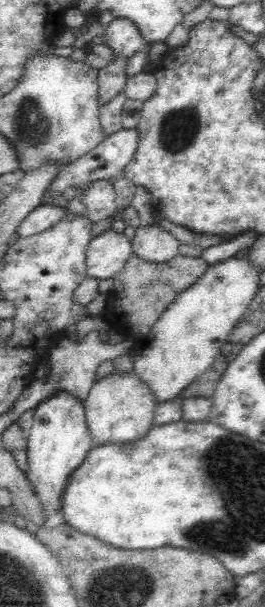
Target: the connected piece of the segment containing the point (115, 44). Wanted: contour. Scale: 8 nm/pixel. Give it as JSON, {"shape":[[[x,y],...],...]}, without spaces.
{"shape":[[[115,16],[103,31],[104,44],[118,56],[118,59],[132,57],[133,53],[145,47],[146,40],[133,21]]]}

